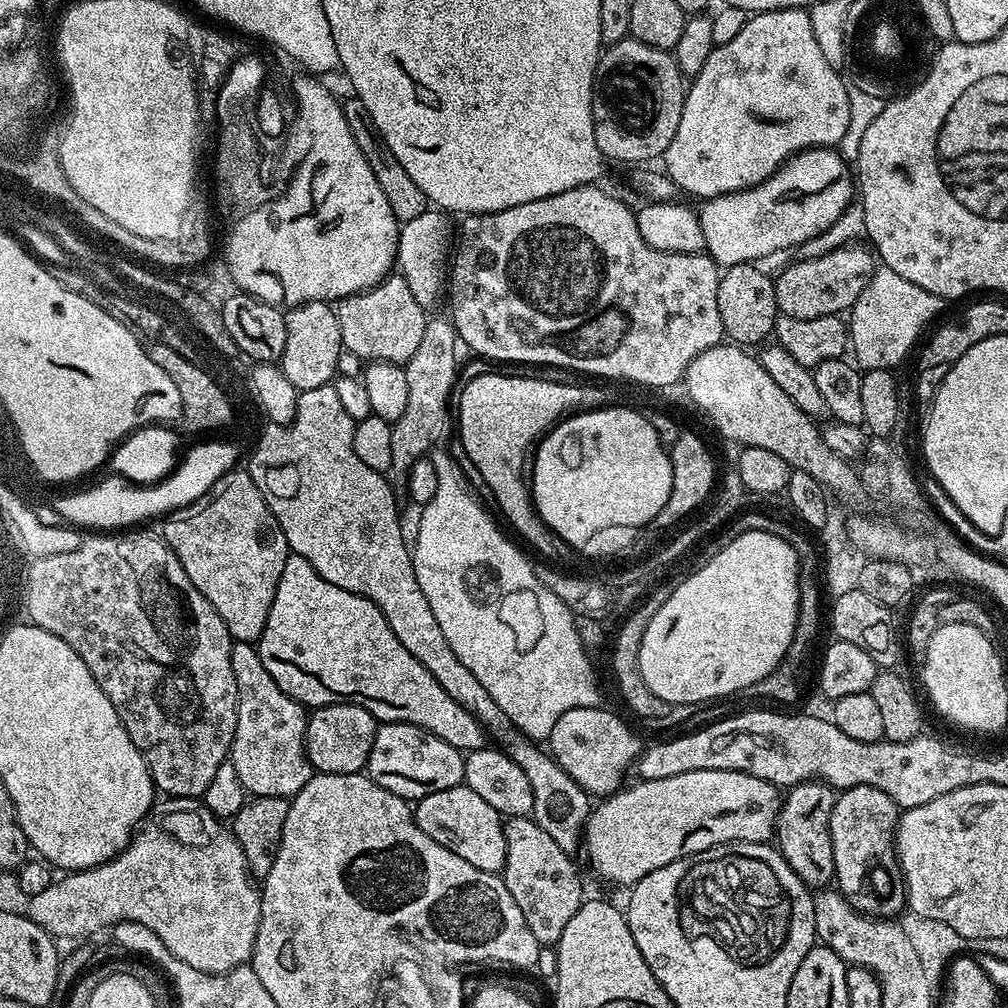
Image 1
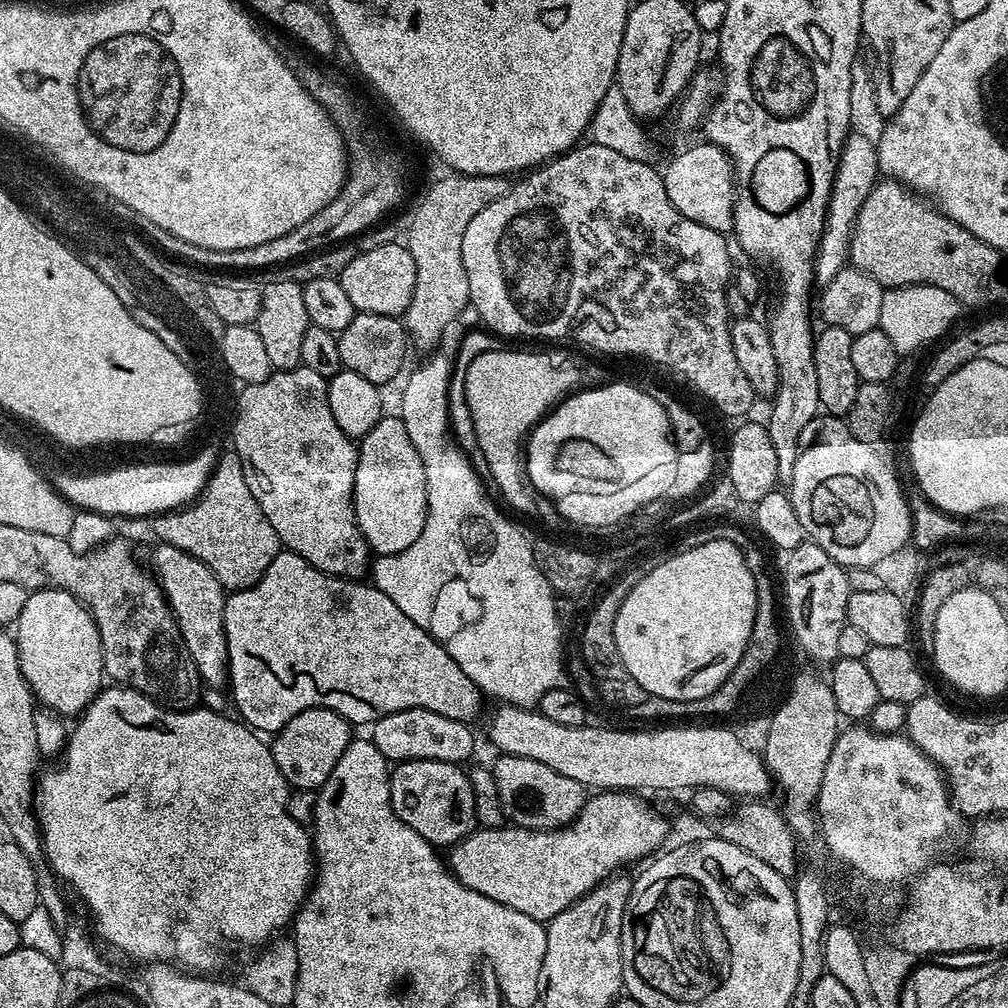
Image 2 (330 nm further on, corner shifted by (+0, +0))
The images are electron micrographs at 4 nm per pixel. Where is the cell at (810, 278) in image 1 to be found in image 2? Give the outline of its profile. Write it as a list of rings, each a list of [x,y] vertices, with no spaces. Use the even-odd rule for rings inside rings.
[[[881,179],[862,202],[848,244],[848,260],[851,267],[870,274],[886,290],[929,284],[946,290],[957,304],[972,308],[1004,296],[1000,253],[897,180]]]

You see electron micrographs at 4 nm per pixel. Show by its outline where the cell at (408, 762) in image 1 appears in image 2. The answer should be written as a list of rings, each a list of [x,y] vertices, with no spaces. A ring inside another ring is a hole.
[[[411,708],[386,714],[381,720],[375,721],[370,728],[370,739],[389,762],[437,760],[463,765],[464,760],[470,759],[476,748],[476,736],[470,729],[468,724],[454,718],[442,718],[442,714],[434,714],[430,710]]]

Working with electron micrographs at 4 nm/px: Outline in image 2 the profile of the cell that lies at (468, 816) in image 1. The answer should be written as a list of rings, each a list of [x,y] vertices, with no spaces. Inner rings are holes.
[[[401,760],[391,769],[388,781],[394,814],[398,814],[410,830],[418,830],[433,846],[457,844],[476,831],[474,790],[461,765],[437,760]]]

